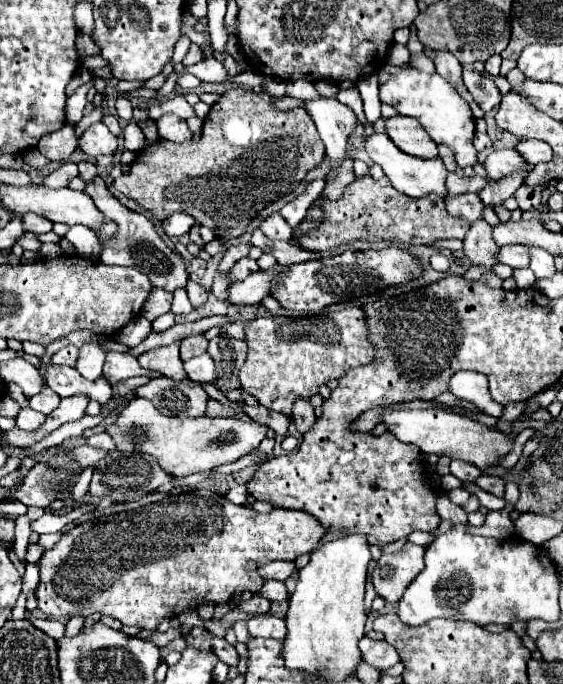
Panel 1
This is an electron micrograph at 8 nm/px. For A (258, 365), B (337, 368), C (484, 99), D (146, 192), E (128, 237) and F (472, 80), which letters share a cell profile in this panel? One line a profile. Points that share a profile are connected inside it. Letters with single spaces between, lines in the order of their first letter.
A B
C F
D
E

